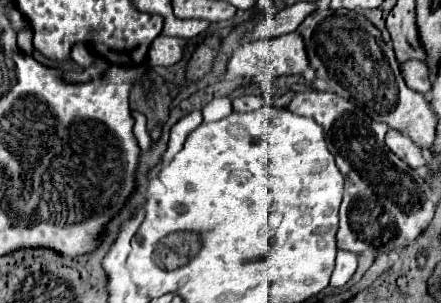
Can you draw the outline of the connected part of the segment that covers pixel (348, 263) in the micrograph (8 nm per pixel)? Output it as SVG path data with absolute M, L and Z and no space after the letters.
M337 249L337 261L331 275L331 287L343 287L355 273L355 269L357 269L357 255L353 255L351 251Z

